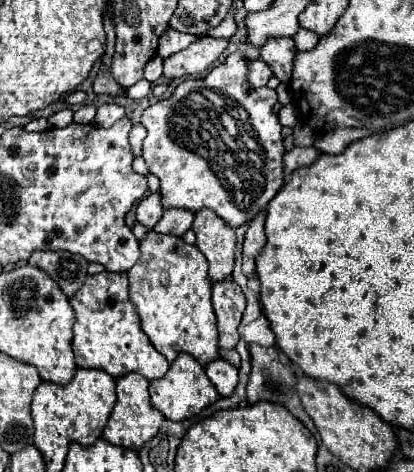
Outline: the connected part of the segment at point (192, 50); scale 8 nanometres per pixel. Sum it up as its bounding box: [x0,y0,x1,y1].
[163,36,229,80]

